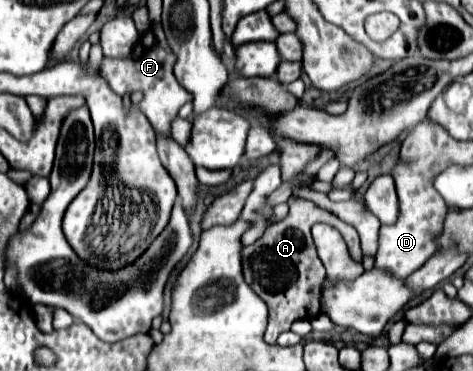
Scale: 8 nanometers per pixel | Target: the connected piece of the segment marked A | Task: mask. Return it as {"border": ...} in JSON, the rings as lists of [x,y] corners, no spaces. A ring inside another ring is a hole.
{"border":[[[292,197],[288,203],[290,203],[288,215],[276,225],[270,225],[254,245],[242,249],[244,279],[258,293],[258,297],[262,297],[268,305],[270,323],[264,333],[266,343],[276,343],[278,335],[284,331],[290,331],[296,319],[310,319],[320,313],[320,285],[326,279],[326,269],[318,259],[318,253],[310,235],[310,227],[314,223],[322,221],[336,227],[344,237],[344,241],[348,243],[350,257],[356,263],[362,263],[360,239],[352,225],[344,223],[328,209],[318,207],[314,201]]]}

